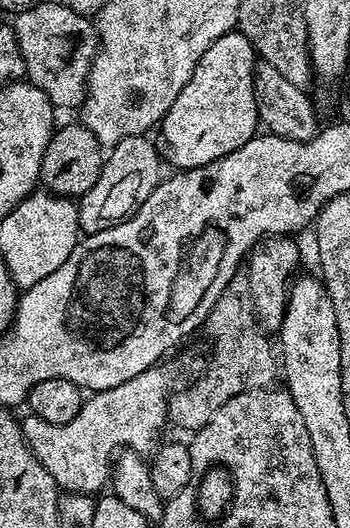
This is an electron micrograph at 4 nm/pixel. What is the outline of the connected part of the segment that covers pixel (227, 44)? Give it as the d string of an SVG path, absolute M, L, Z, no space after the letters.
M239 29L227 31L194 65L194 73L190 81L178 93L174 105L165 113L163 121L158 124L159 142L162 144L162 155L165 160L173 163L173 168L187 169L210 165L210 161L218 161L218 157L226 157L226 153L234 153L246 141L250 141L258 131L258 109L254 101L254 73L258 56L252 43Z

